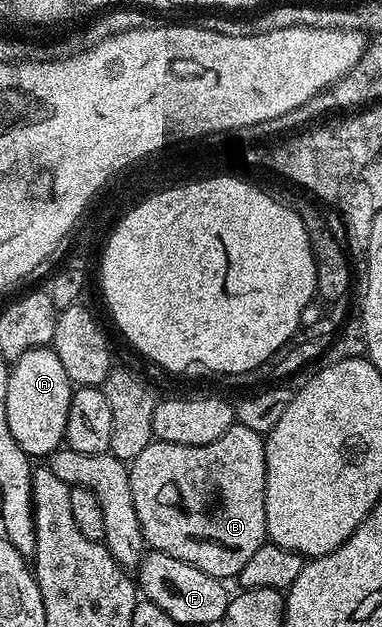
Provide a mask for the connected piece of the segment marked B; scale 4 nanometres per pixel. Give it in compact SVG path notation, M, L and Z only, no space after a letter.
M234 424L219 440L211 440L211 444L199 444L198 446L184 446L183 444L171 444L170 442L150 442L139 456L135 456L129 466L129 479L131 480L131 496L135 500L135 512L139 516L141 531L146 543L152 549L159 552L167 552L167 556L175 556L175 560L183 560L199 572L207 572L213 578L222 580L236 579L240 575L243 564L255 556L255 552L265 545L267 535L265 533L265 438L260 434L251 432L251 428L243 428Z

